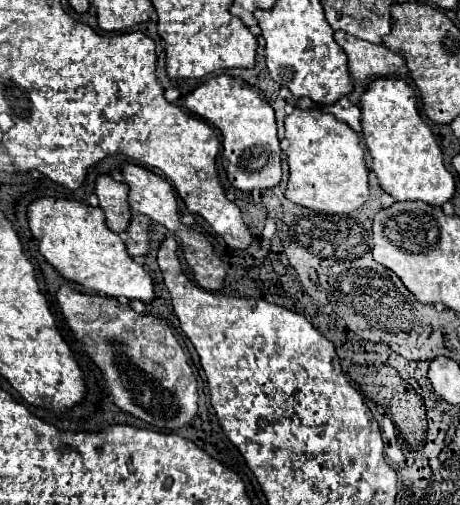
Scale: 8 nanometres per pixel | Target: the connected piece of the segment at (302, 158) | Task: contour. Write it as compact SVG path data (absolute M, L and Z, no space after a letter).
M295 108L285 120L285 138L289 140L289 186L285 196L305 208L327 214L351 214L361 208L369 198L365 166L365 152L361 148L359 134L345 122L333 118L333 114L321 108Z

